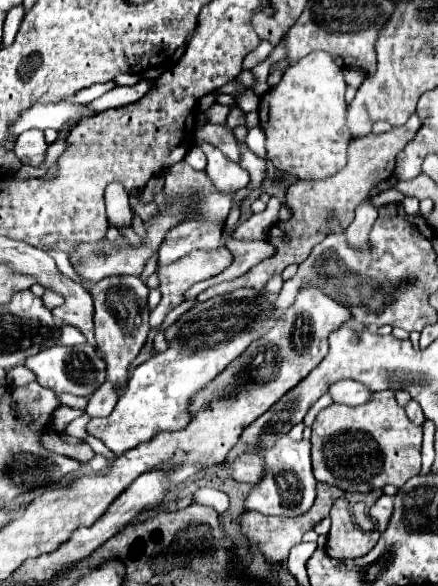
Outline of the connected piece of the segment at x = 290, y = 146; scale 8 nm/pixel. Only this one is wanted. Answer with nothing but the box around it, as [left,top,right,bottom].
[259,51,349,179]

